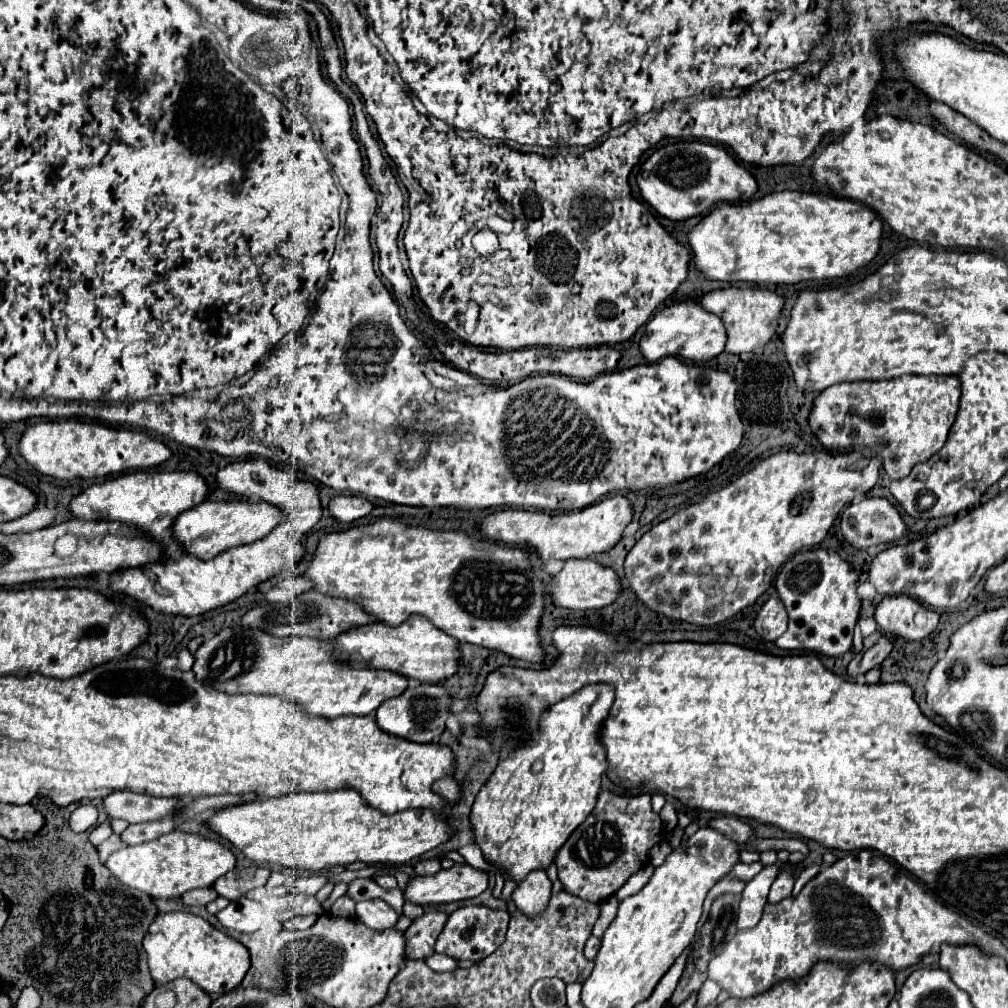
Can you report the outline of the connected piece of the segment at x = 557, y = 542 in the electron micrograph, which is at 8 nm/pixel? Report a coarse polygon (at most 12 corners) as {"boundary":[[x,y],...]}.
{"boundary":[[617,493],[581,511],[497,511],[491,541],[543,561],[611,551],[633,519]]}

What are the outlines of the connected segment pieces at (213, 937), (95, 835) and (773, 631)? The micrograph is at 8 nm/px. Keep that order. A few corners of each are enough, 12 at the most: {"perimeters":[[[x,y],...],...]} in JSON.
{"perimeters":[[[185,911],[159,915],[143,939],[151,977],[235,989],[245,945]],[[101,823],[91,833],[91,843],[99,845],[111,837],[111,823]],[[769,597],[755,617],[755,631],[775,641],[787,629],[787,611]]]}

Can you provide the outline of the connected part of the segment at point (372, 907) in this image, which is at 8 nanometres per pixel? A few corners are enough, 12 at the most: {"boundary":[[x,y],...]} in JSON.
{"boundary":[[381,899],[357,903],[369,929],[391,929],[399,915]]}

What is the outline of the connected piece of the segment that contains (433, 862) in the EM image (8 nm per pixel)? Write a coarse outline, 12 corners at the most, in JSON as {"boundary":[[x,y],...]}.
{"boundary":[[425,859],[415,865],[417,875],[441,871],[439,859]]}

